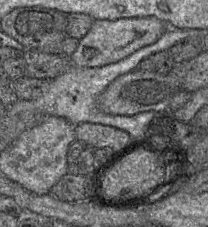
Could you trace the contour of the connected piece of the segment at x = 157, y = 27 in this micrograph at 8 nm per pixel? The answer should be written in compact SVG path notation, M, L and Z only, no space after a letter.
M153 16L94 20L87 34L79 39L76 50L69 57L72 66L99 67L117 62L142 47L156 42L166 31L166 24Z

